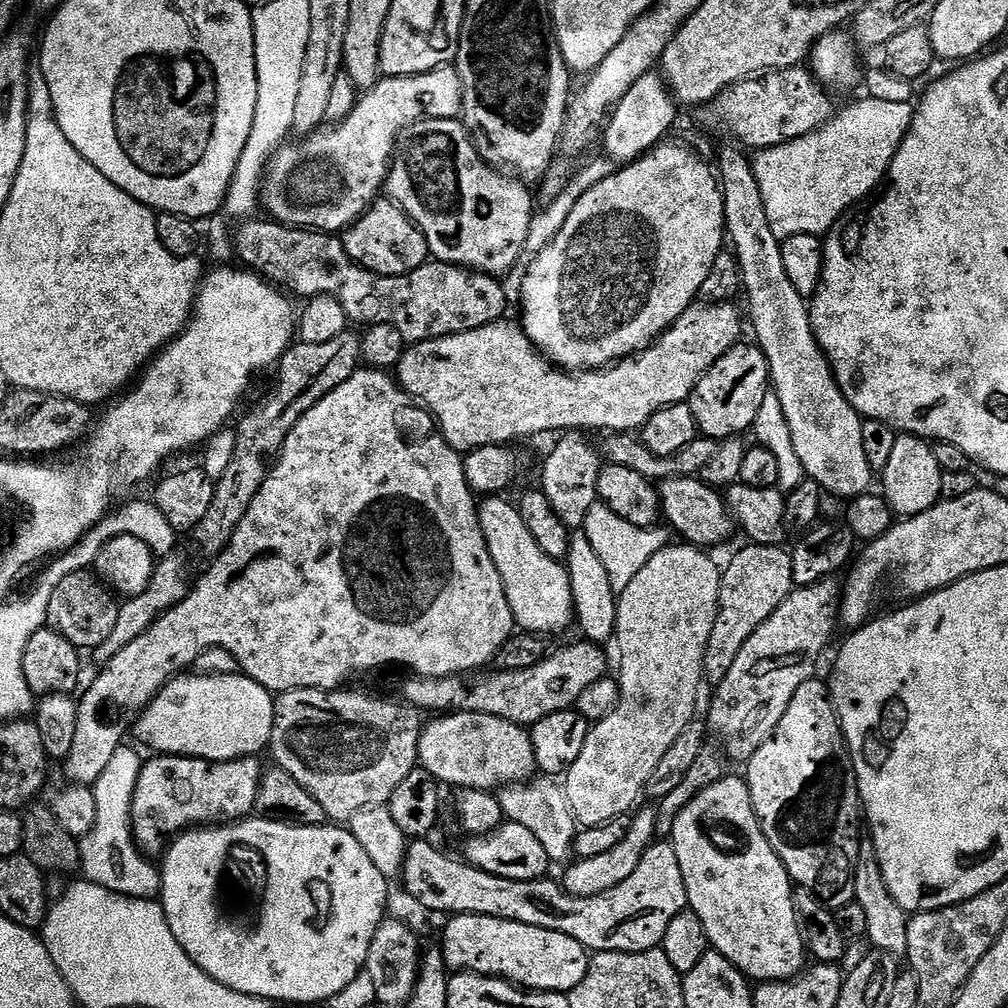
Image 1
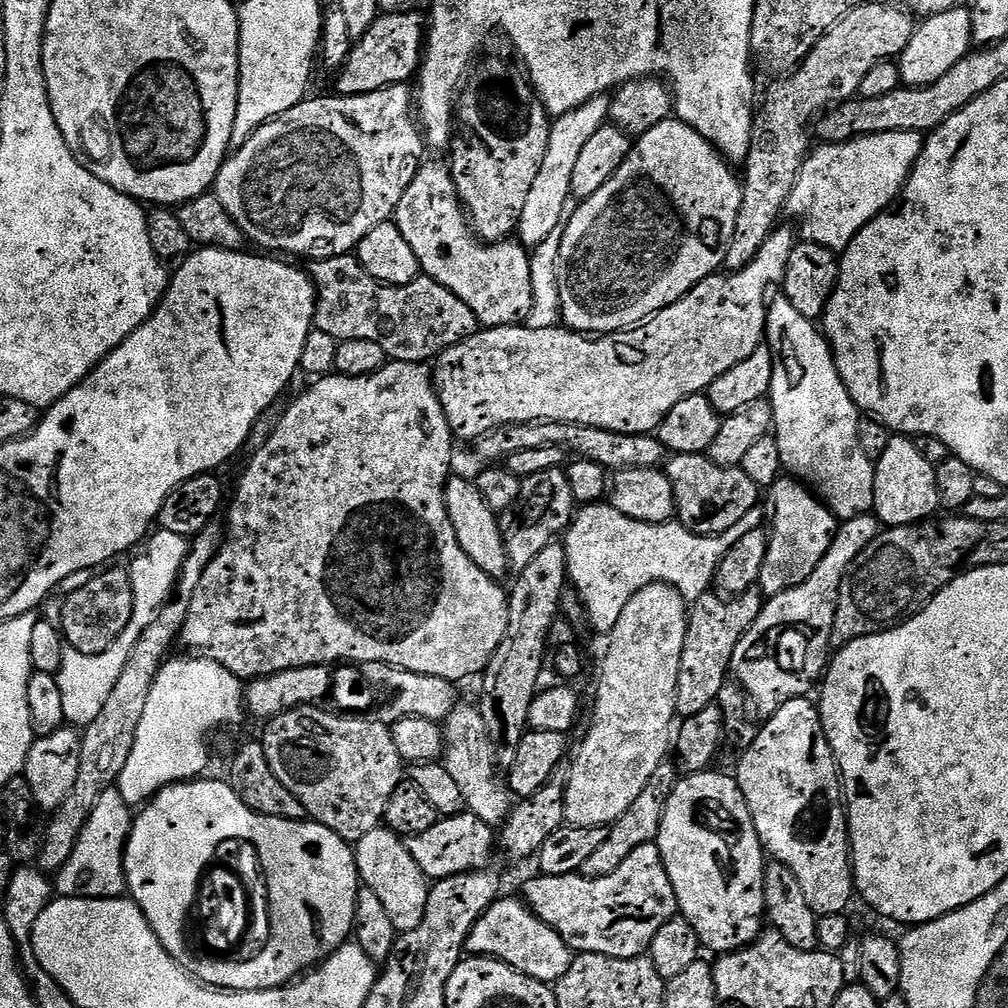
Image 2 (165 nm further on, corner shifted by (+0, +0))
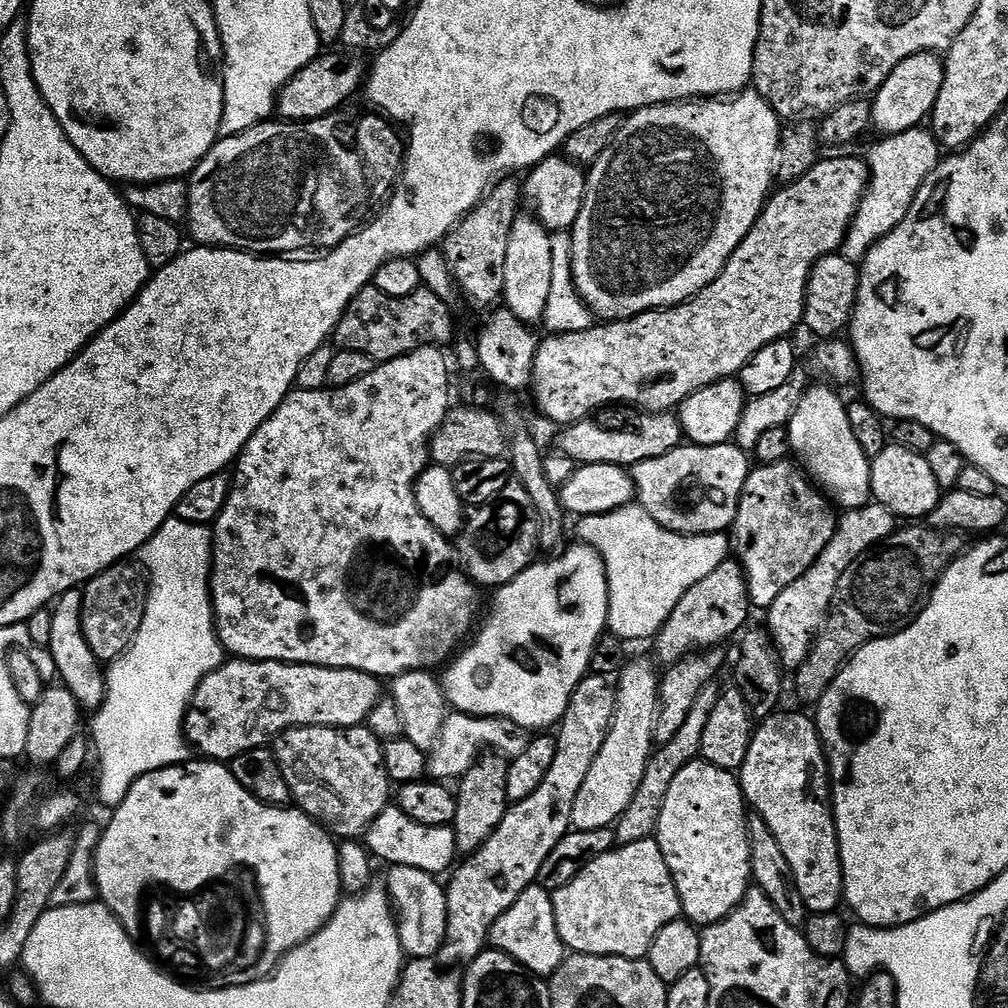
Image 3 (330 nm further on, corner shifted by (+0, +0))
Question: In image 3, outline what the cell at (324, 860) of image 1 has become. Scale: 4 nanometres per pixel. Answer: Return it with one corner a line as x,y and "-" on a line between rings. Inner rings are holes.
196,758
191,762
158,769
139,777
130,787
125,801
115,808
111,816
112,821
106,826
103,825
100,842
96,847
96,891
99,899
120,919
120,924
128,931
131,940
146,946
149,955
158,956
162,961
185,972
189,976
187,979
201,989
237,988
269,976
288,953
321,932
340,905
342,889
339,878
339,850
337,841
328,829
311,820
295,806
274,808
254,798
241,786
238,778
234,778
227,763
-
180,852
188,852
184,856
184,880
180,880
180,868
176,865

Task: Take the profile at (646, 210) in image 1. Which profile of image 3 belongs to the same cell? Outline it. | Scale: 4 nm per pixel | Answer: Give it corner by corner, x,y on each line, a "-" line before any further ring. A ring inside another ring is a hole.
745,90
739,94
733,95
731,98
697,98
694,100
681,100
675,104
655,104
649,108
637,108
621,123
620,128
616,131
616,141
614,141
607,150
587,169
586,179
586,198
582,202
582,214
578,214
576,224
570,230
572,234
572,277
576,283
576,289
582,299
584,305
592,312
593,317
599,318
604,322
613,320
629,320
632,316
640,316
644,312
655,312
662,308
675,308
677,304
682,304
686,300
692,299
707,286
710,282
714,282
718,278
718,274
726,266
726,262
734,254
734,250
738,250
738,246
746,238
746,234
751,228
756,227
756,220
760,217
764,210
764,205
770,199
770,193
773,191
772,179
775,181
778,176
778,161
780,158
780,138
782,135
782,121
772,107
770,102
766,102
766,98
762,98
755,90

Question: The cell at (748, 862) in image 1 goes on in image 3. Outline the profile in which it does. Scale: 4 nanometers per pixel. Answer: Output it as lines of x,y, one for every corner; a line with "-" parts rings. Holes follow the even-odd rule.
698,758
674,777
662,806
654,839
660,844
680,895
683,915
697,926
717,924
744,901
750,881
746,801
733,773

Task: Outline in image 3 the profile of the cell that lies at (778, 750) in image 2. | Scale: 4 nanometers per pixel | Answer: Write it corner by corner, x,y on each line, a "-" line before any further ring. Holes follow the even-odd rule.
783,710
769,716
752,733
750,750
746,754
746,762
738,769
738,779
745,801
756,807
753,809
764,819
766,826
770,826
774,838
778,838
778,846
782,846
782,854
786,854
790,861
790,870
794,870
796,885
809,913
837,911
844,894
844,871
830,803
828,758
824,755
815,719
811,715

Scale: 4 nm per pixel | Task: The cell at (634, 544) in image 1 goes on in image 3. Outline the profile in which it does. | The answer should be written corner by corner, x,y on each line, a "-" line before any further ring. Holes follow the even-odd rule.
629,506
619,508
613,512
606,514
594,514
593,516
582,516
575,521
576,532
583,543
588,544
602,558
604,569
606,570
606,578
608,579
608,627
607,631
611,635
625,642
633,642
632,640
648,640
651,641
656,633
660,631
661,626
666,622
666,618
670,618
670,614
674,614
674,606
678,606
678,602
682,602
682,594
686,594
686,590
690,590
690,586
695,586
697,582
702,582
702,578
707,578
718,566
722,566
724,560
730,556
730,540
723,532
712,532
708,536
683,536
680,532
671,532
666,530
658,522
654,522
654,518
650,518
650,514
646,514
646,510
639,506

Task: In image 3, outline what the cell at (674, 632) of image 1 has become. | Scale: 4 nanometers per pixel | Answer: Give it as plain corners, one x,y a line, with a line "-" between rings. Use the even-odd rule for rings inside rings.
629,659
618,674
616,713
608,728
606,742
602,742
602,750
598,750
598,758
594,758
594,766
590,766
590,774
586,774
586,782
582,782
582,790
576,795
572,811
572,828
575,830
612,828
626,806
630,806
638,782
642,782
642,774
654,751
656,714
660,710
661,677
658,672
656,676
657,665
649,660

